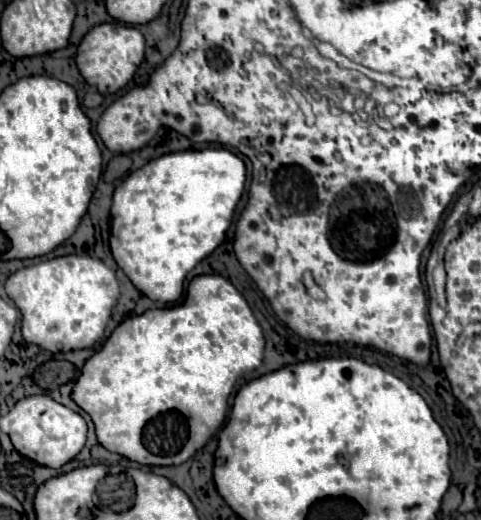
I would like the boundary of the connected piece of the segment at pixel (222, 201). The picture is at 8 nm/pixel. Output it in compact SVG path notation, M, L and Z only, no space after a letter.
M227 149L151 159L113 193L109 245L117 265L151 301L177 301L183 295L183 277L223 243L243 187L245 163Z

